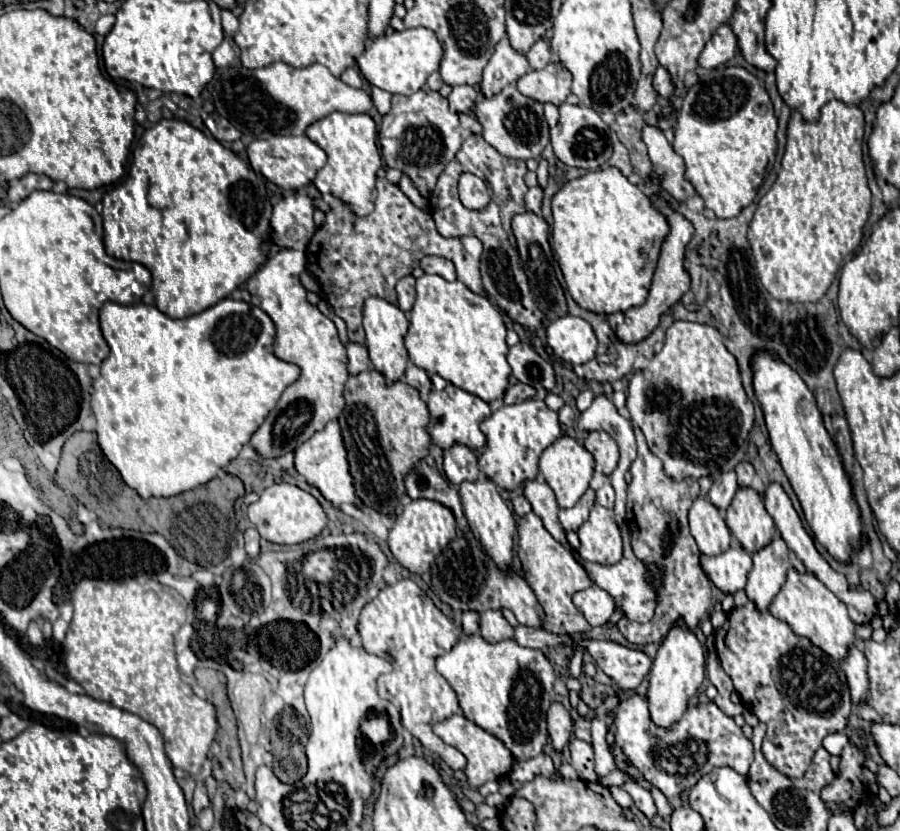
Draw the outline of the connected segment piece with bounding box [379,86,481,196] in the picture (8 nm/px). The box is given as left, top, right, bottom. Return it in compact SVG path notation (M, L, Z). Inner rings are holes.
M423 86L411 96L393 96L391 112L383 118L379 130L379 142L387 166L407 174L421 196L429 196L443 168L455 158L457 150L471 134L481 134L481 124L467 114L451 114L447 98Z

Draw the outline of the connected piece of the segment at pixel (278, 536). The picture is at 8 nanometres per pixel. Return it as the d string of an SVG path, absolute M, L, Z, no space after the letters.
M281 482L281 484L273 484L273 486L265 488L261 492L259 500L249 504L249 520L257 528L259 536L269 542L299 544L299 542L311 540L317 534L321 534L321 530L327 524L327 514L315 496L311 496L309 492L305 492L293 484Z

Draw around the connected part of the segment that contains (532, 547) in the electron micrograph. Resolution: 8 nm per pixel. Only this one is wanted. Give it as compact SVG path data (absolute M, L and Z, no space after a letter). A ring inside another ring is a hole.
M533 512L521 516L521 520L517 524L517 532L519 532L519 550L525 558L527 584L531 586L531 590L535 592L539 604L545 610L543 628L549 630L549 632L555 632L555 634L589 632L591 630L589 622L585 620L585 616L571 602L571 596L577 590L587 589L593 584L587 570L573 558L573 554L561 542L557 542L545 530L543 522Z

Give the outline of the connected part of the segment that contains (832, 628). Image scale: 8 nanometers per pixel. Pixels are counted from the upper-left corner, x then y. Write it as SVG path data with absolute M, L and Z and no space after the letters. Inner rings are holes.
M791 568L787 574L787 582L773 600L769 612L775 618L787 622L797 636L809 638L815 646L819 646L839 662L845 660L849 646L855 644L855 624L847 614L847 606L813 574L799 574L795 568Z

